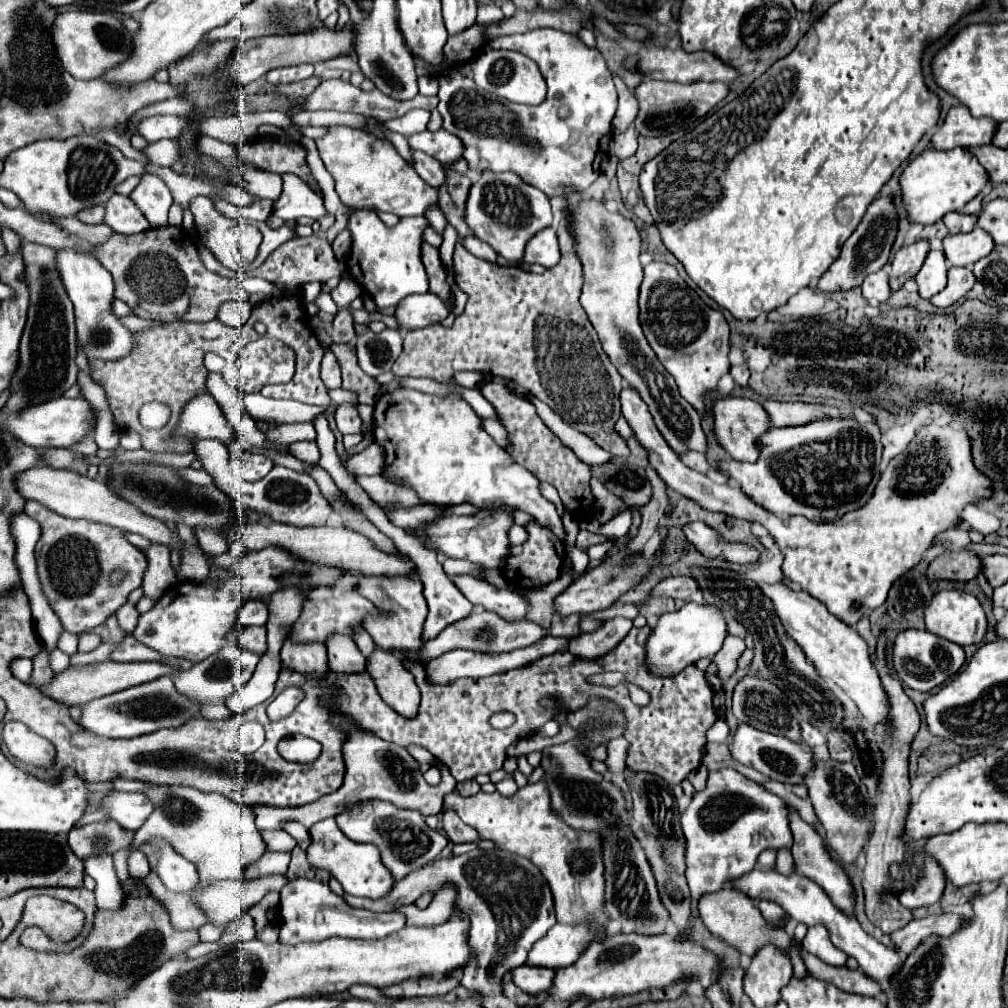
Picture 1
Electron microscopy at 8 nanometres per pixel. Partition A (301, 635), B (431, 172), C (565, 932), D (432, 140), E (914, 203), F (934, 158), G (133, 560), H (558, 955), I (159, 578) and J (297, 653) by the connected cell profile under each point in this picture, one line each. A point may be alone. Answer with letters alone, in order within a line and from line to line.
A
B
C H
D
E F
G
I
J

